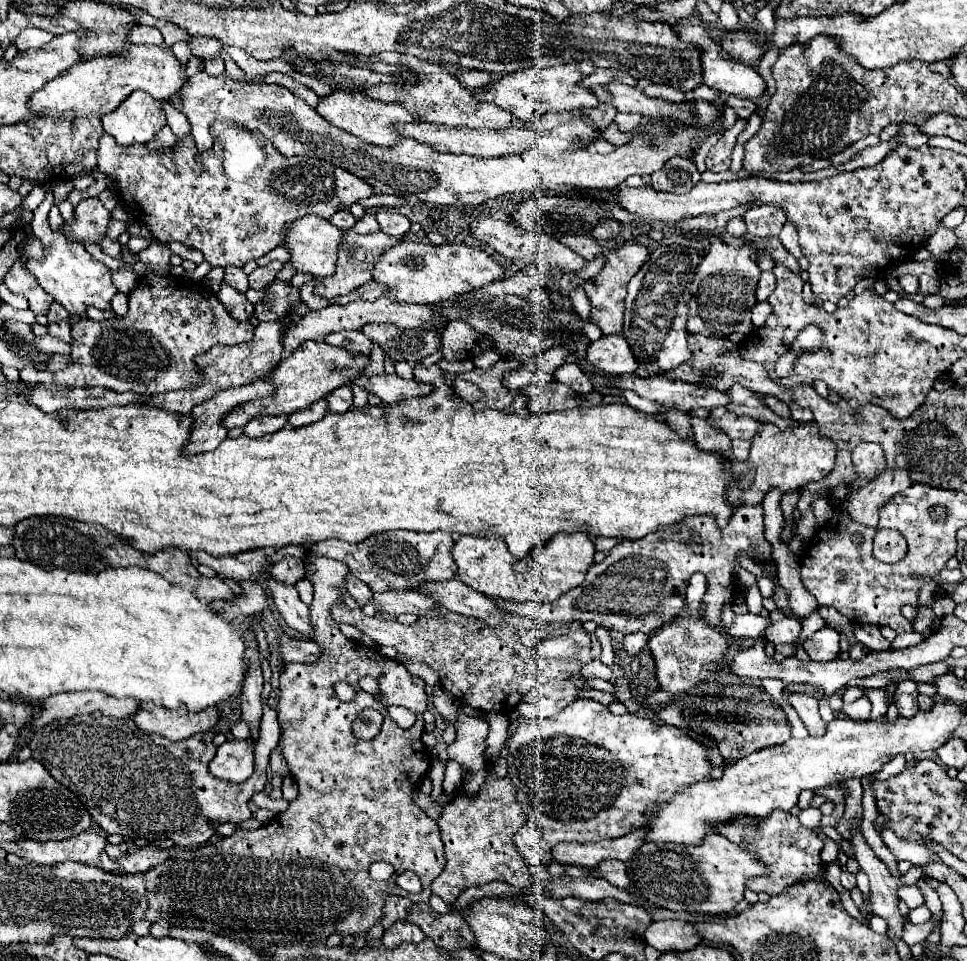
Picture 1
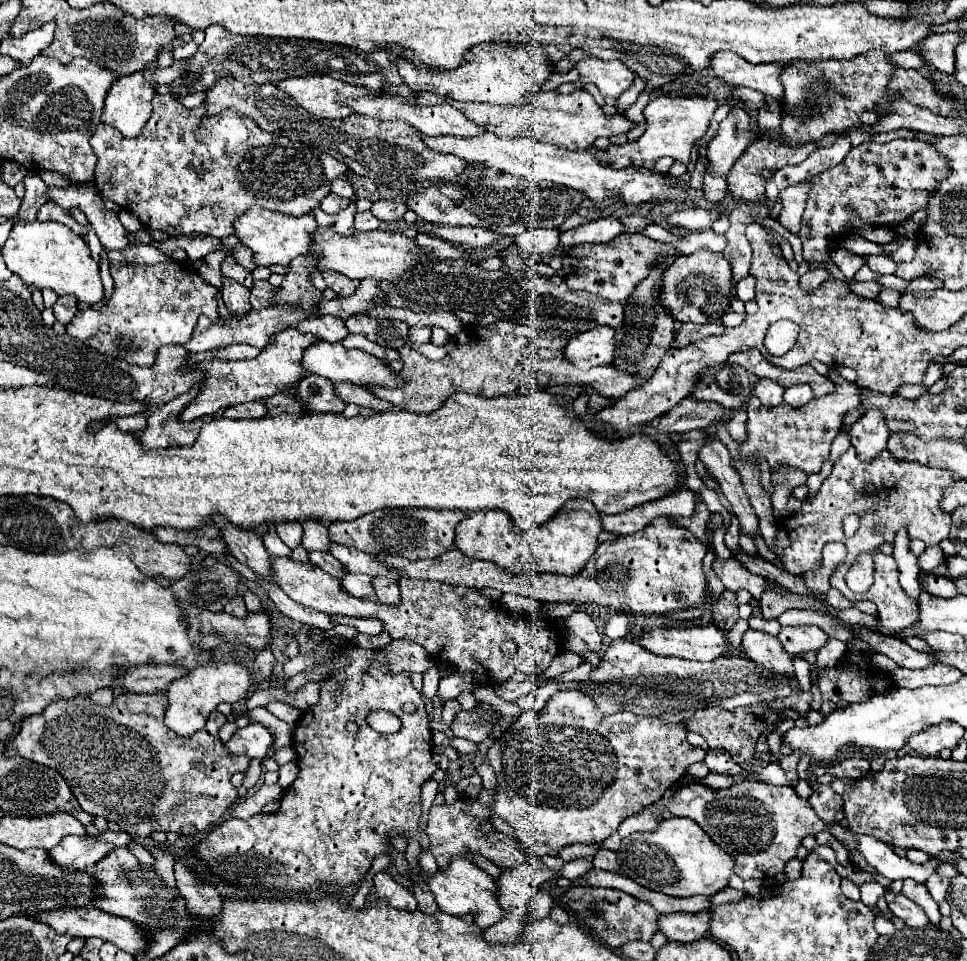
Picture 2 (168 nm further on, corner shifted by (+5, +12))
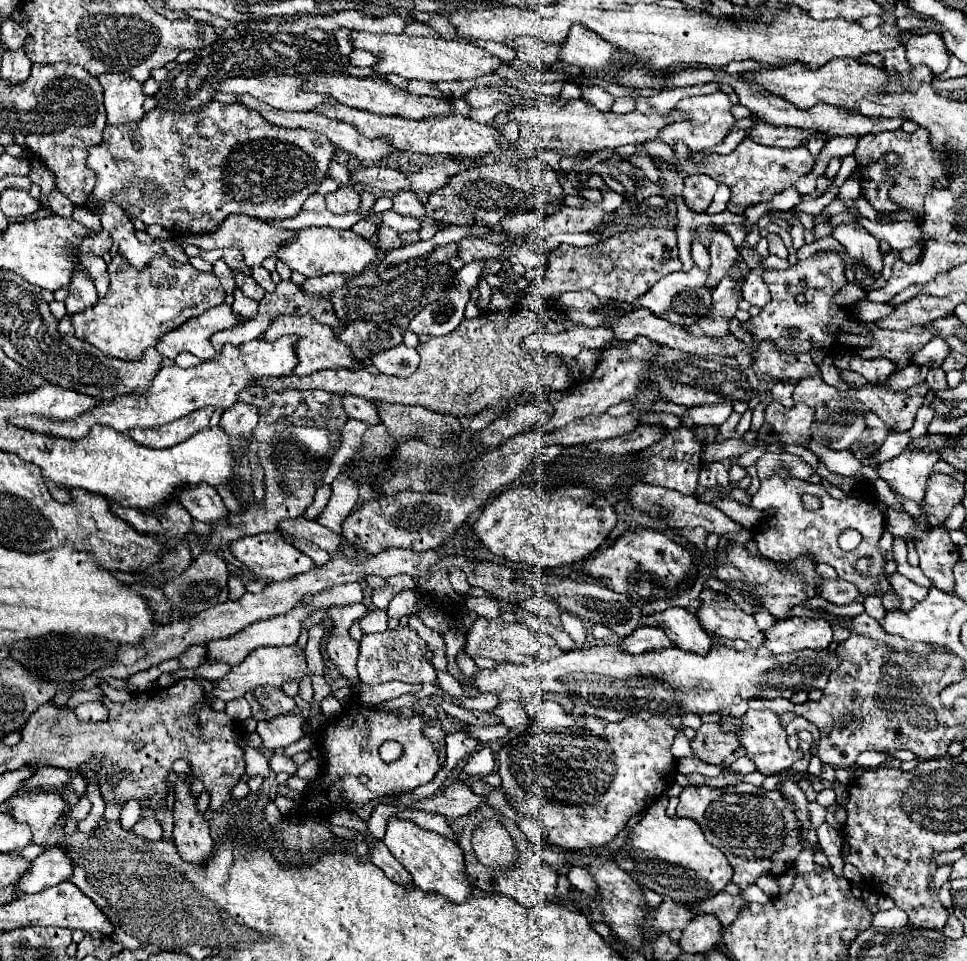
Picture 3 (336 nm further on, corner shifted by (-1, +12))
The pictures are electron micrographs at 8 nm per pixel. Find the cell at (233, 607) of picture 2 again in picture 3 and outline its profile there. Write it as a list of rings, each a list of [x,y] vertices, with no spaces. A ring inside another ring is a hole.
[[[231,575],[231,577],[229,577],[229,599],[235,601],[235,599],[239,599],[243,593],[245,593],[245,585],[241,583],[239,577]]]

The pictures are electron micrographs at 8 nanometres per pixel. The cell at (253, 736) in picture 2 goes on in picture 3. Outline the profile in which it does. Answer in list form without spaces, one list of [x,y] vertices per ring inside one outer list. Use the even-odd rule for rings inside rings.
[[[279,715],[269,721],[257,723],[257,733],[263,739],[263,747],[277,749],[287,747],[305,735],[305,717],[301,715]]]

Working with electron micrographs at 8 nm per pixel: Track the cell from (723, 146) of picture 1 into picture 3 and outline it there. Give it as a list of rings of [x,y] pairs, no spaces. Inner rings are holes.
[[[694,175],[684,179],[683,199],[689,209],[703,213],[717,191],[718,183],[708,175]]]

